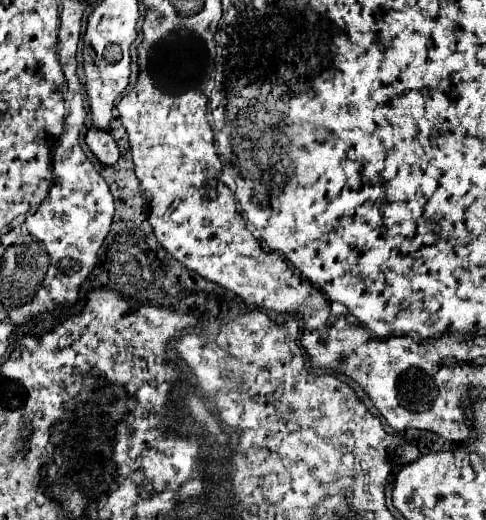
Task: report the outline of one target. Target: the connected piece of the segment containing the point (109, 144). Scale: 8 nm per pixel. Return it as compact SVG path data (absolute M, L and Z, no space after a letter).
M90 128L88 134L86 134L86 144L88 148L94 152L94 156L106 164L106 166L112 166L116 164L120 152L118 152L118 144L114 142L114 138L106 132L106 130L100 130L100 128Z

